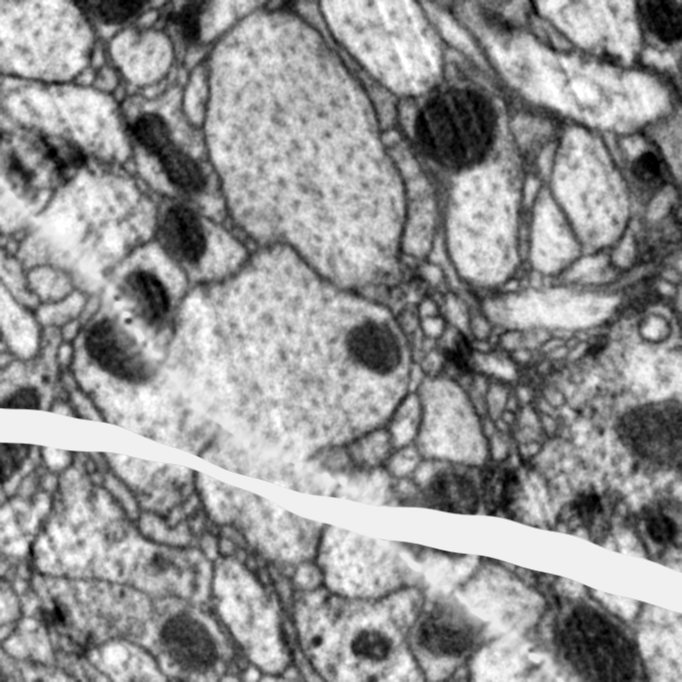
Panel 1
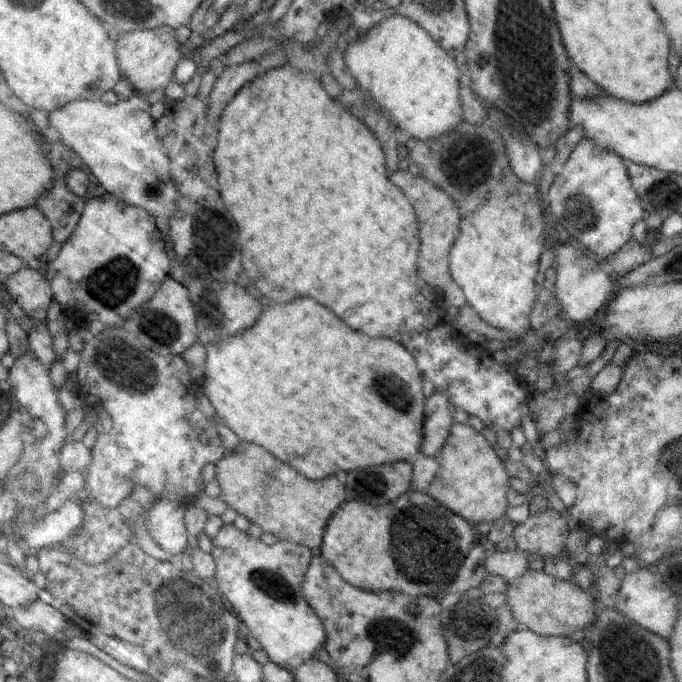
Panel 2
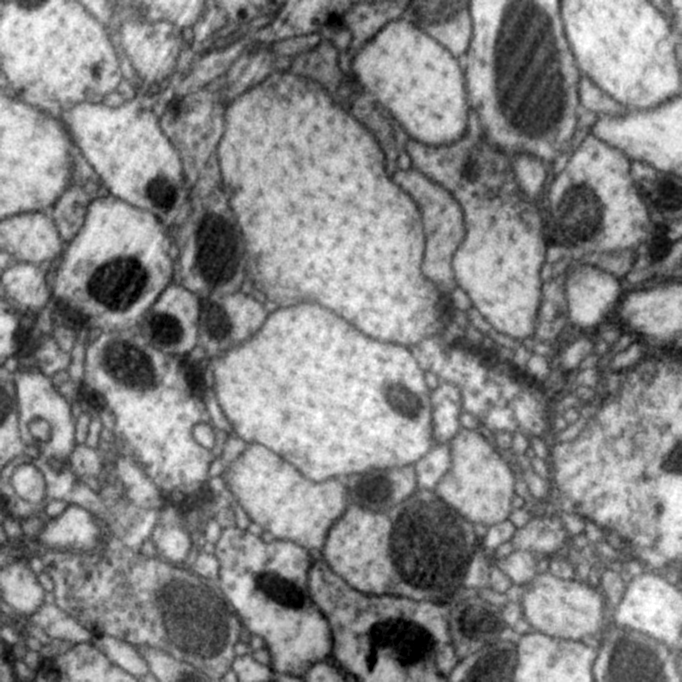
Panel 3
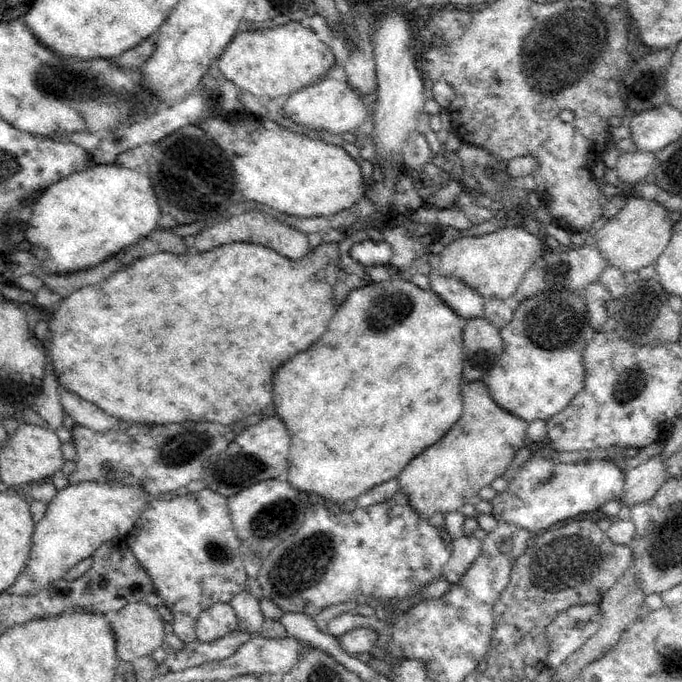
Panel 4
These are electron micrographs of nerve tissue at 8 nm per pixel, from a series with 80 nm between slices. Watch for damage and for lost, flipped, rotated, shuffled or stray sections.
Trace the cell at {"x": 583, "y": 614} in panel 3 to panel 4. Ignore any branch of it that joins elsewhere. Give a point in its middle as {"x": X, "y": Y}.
{"x": 636, "y": 238}

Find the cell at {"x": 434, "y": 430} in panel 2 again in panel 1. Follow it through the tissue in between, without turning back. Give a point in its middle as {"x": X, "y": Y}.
{"x": 403, "y": 425}

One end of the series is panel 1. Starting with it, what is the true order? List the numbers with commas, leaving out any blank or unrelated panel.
1, 4, 2, 3

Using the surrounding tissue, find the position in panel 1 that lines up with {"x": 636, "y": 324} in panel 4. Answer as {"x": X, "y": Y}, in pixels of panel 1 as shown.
{"x": 442, "y": 636}

